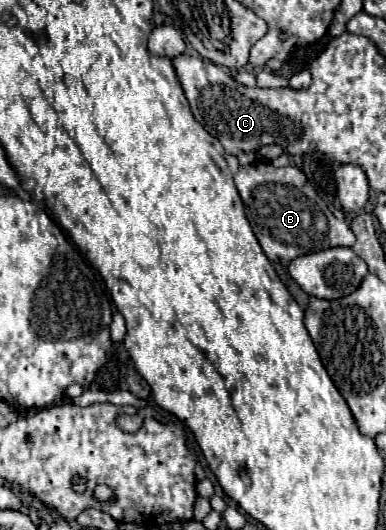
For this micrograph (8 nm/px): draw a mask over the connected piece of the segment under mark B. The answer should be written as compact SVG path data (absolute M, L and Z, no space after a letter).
M253 162L239 168L235 186L245 204L251 228L271 262L287 266L293 258L335 246L353 246L355 234L345 220L333 216L305 174L295 166L275 168L269 162Z

